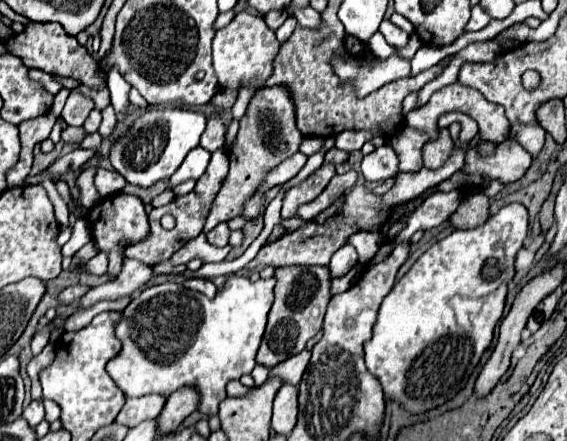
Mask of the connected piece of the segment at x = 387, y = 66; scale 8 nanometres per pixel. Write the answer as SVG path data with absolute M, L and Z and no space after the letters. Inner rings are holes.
M391 55L385 61L379 59L373 65L369 65L367 57L357 57L357 61L335 59L333 67L343 83L355 81L355 89L357 89L359 97L365 97L371 91L375 91L375 89L383 87L385 83L395 81L399 77L411 77L411 63L397 55Z

